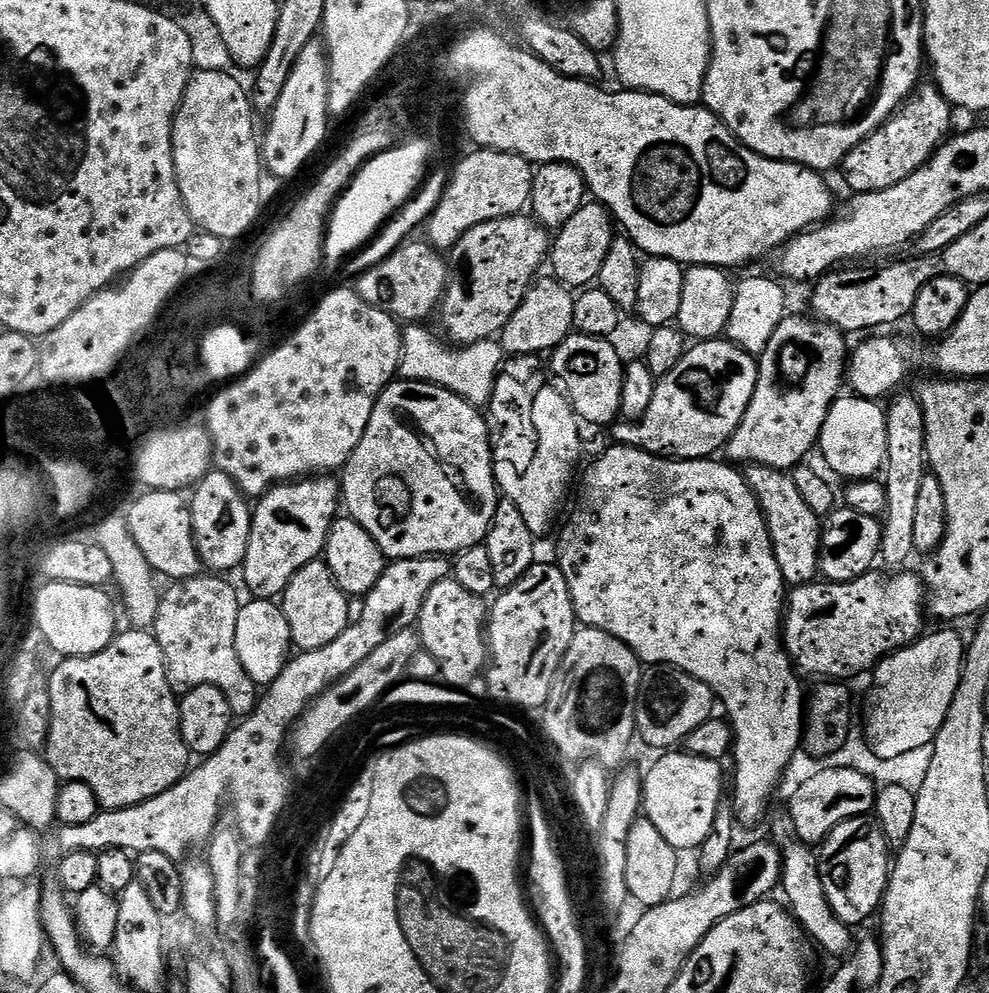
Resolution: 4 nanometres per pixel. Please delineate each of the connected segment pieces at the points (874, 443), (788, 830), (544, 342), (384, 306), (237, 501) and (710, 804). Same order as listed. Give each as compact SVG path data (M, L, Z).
M855 394L837 397L827 412L818 441L818 450L827 466L850 482L873 479L887 461L886 416L887 411L877 401Z
M782 814L772 824L771 839L782 849L781 876L779 887L784 890L787 907L795 920L799 920L809 941L816 940L820 948L825 948L832 956L847 957L854 947L853 929L830 906L826 890L820 877L820 862L817 853L809 845L801 843L793 833L792 820L788 814Z
M540 278L533 283L522 298L518 310L514 310L510 322L506 322L504 329L498 333L500 346L509 357L533 358L539 352L551 353L567 336L573 335L576 301L573 289L560 284L554 278L547 279Z
M427 242L421 244L401 243L384 260L380 260L366 272L359 273L354 290L370 306L389 312L400 322L424 322L437 311L444 299L444 287L448 285L448 269L439 251Z
M209 471L191 489L190 515L201 565L216 574L228 574L231 568L239 569L246 558L252 529L252 508L240 487L226 473Z
M672 750L660 754L652 764L652 769L642 776L644 799L642 812L647 820L658 826L662 838L678 850L699 849L706 842L706 834L714 826L714 814L722 802L724 792L724 772L715 760L701 756L691 756L686 750Z

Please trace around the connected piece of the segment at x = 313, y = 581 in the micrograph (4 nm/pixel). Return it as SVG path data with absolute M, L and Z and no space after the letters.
M323 559L312 560L290 578L282 597L286 621L290 624L290 638L301 652L318 650L334 642L350 623L349 597L336 585L336 579Z

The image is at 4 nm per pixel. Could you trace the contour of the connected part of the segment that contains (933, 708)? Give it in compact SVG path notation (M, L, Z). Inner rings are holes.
M952 630L927 633L915 643L889 653L873 669L872 686L864 704L864 732L871 752L880 760L896 760L922 748L927 749L949 712L961 680L966 642Z

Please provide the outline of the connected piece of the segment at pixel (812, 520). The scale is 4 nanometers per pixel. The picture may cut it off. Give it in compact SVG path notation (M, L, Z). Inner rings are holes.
M749 464L743 469L744 480L760 504L764 521L770 534L774 558L778 558L778 570L782 570L785 585L811 584L820 570L820 533L822 520L806 506L798 486L794 486L787 471L761 464Z

